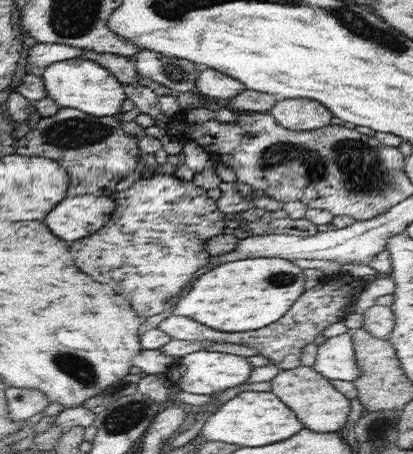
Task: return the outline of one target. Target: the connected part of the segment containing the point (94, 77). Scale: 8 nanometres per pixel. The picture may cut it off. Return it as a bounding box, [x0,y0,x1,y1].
[41,57,127,117]

